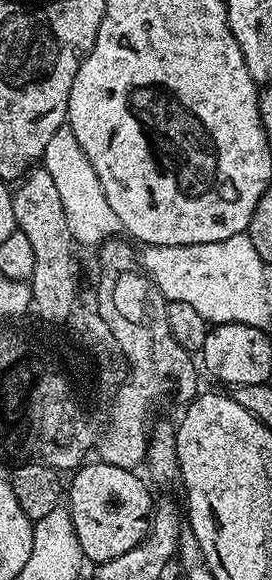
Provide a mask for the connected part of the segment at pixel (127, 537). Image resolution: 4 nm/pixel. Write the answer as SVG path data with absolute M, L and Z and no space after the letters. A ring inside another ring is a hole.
M99 460L92 461L71 475L72 483L66 486L66 505L72 514L74 532L85 559L99 564L122 556L122 552L130 552L130 548L144 539L154 513L154 498L148 495L145 479L140 479L139 473L114 468L114 464Z

